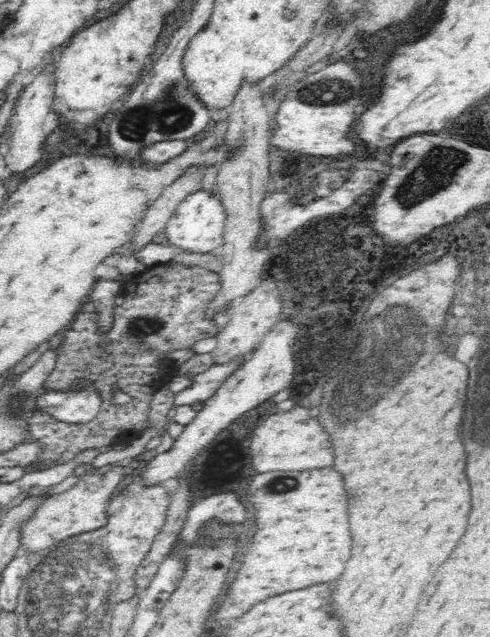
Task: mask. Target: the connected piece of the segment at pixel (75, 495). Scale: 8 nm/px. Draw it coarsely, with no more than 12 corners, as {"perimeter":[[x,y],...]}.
{"perimeter":[[125,463],[92,468],[21,523],[36,554],[104,527]]}

